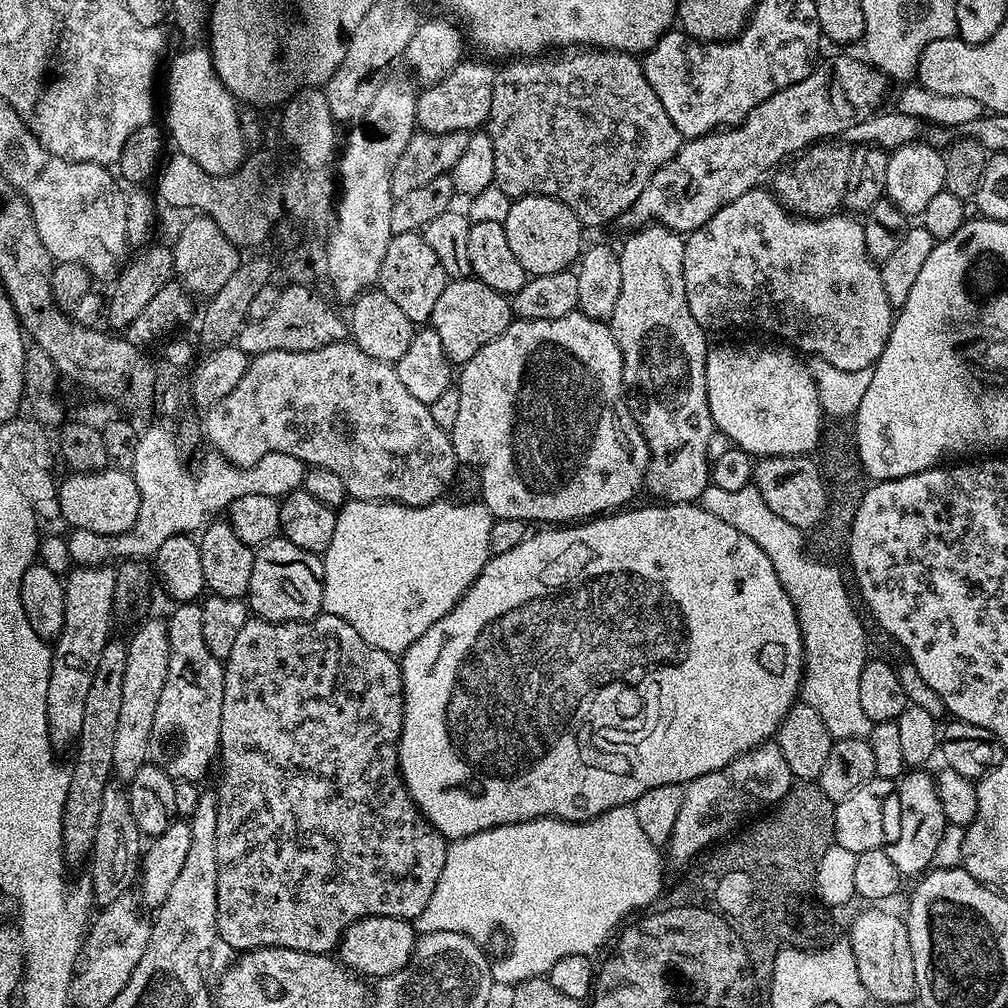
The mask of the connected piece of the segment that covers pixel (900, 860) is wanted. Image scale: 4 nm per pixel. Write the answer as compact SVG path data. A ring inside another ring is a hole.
M908 770L899 777L894 792L894 804L900 807L900 825L896 828L896 841L887 845L890 862L900 871L901 877L919 877L932 868L934 850L942 840L945 818L942 814L942 802L938 802L938 790L934 786L934 776L928 770Z

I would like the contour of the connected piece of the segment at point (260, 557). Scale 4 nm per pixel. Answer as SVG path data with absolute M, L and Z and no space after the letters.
M277 538L255 549L254 570L246 603L253 617L275 624L299 624L314 620L324 607L324 562L317 553L302 550L294 542Z

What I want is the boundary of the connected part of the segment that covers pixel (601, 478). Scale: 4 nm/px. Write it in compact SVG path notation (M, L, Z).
M577 310L566 314L566 318L553 320L517 320L494 342L486 342L470 362L464 364L458 372L460 403L458 419L451 430L452 445L457 461L461 465L469 464L480 475L479 499L487 506L497 520L518 518L525 522L545 520L545 525L560 526L565 522L584 522L601 514L611 513L625 507L627 500L636 496L636 491L644 488L644 475L648 469L648 443L642 430L636 425L636 417L630 407L629 397L624 386L624 363L618 350L611 327L603 320L591 320L589 316Z

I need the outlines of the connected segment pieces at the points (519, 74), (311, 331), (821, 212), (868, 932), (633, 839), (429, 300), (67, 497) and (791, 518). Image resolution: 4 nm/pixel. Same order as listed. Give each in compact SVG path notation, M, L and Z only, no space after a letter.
M585 47L583 50L564 50L559 54L541 54L535 58L516 58L503 69L499 69L494 98L490 102L490 114L486 131L494 142L494 170L496 171L495 187L500 188L511 198L522 196L552 196L560 200L580 219L585 229L600 228L603 224L619 221L623 212L628 211L632 204L646 190L650 178L654 178L661 166L669 164L680 150L682 137L678 126L666 114L658 94L654 94L654 86L646 82L644 65L631 52L613 52L607 48Z
M292 284L281 291L278 306L270 318L262 318L245 324L236 336L235 347L248 353L249 357L261 356L270 350L287 352L310 352L341 343L346 336L346 320L339 316L322 297L319 291Z
M820 142L806 148L787 165L789 168L785 172L775 173L775 195L789 212L800 218L819 218L839 213L846 186L850 182L851 157L852 148L844 142Z
M868 906L852 920L852 929L846 936L847 943L852 945L854 962L858 966L858 978L862 978L862 986L873 1001L881 1000L884 1004L908 1004L917 999L916 979L914 978L914 954L910 954L910 938L908 925L892 912L883 912L883 907Z
M631 806L611 808L592 820L556 820L552 816L543 816L537 820L527 820L521 824L503 824L497 828L482 830L478 834L463 836L461 840L449 843L446 866L442 866L442 874L438 877L438 886L434 886L434 894L430 894L430 902L426 906L426 910L422 910L422 914L416 916L414 927L420 934L425 932L457 932L458 934L466 934L471 940L477 942L485 942L484 940L491 938L492 932L501 928L512 939L512 945L509 946L508 953L501 960L493 959L491 961L492 979L497 985L515 986L526 979L547 977L554 962L558 962L558 958L566 958L567 956L591 957L592 952L598 951L607 942L608 935L610 935L610 940L613 933L621 927L625 918L631 917L637 910L647 908L653 900L661 895L662 889L665 887L663 863L665 864L665 861L662 859L661 849L654 842L650 842L650 838L646 838Z
M396 232L393 235L391 248L386 252L386 262L382 264L379 291L395 302L402 314L412 320L413 325L424 326L431 321L434 314L434 306L446 290L449 279L446 270L442 270L442 262L438 262L434 250L426 246L423 235L420 232Z
M110 466L105 470L94 472L76 472L59 481L60 515L63 522L68 523L73 529L93 531L94 534L108 536L126 536L135 526L139 516L140 498L138 486L135 485L133 473Z
M811 455L766 456L757 459L752 470L752 483L762 494L762 502L766 502L766 506L770 506L778 518L790 522L790 526L812 530L828 514L830 492L819 463Z

